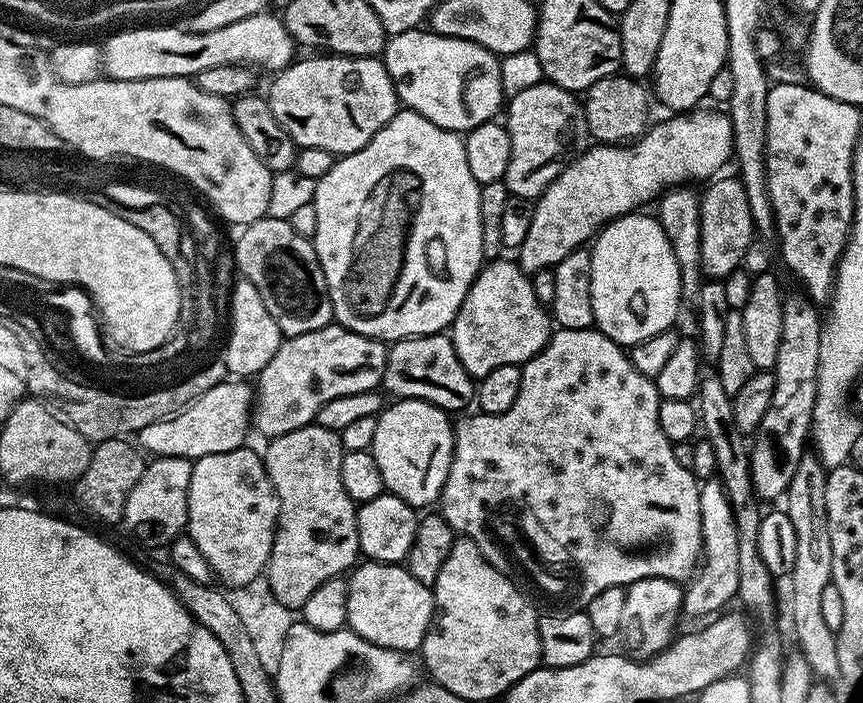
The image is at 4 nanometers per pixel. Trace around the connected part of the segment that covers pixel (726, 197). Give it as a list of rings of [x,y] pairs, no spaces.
[[[735,175],[723,176],[713,179],[709,188],[699,193],[700,270],[705,277],[719,281],[743,265],[746,246],[754,239],[746,190]]]

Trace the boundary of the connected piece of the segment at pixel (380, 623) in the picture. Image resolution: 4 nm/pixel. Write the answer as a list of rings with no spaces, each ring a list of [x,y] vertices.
[[[370,559],[357,563],[346,579],[347,627],[366,638],[366,642],[374,642],[374,646],[405,654],[419,653],[435,611],[431,587],[418,582],[403,563],[383,564]]]

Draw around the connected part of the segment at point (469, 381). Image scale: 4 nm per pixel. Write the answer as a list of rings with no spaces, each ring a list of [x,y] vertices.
[[[435,332],[429,336],[408,336],[395,341],[388,348],[382,388],[389,397],[425,400],[449,414],[471,409],[476,398],[474,377],[462,366],[452,345],[451,335],[444,332]]]

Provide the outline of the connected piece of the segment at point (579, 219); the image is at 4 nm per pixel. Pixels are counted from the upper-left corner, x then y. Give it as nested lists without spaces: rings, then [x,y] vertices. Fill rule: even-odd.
[[[693,110],[683,114],[669,115],[669,120],[661,124],[653,123],[639,139],[629,143],[604,144],[589,146],[566,165],[562,174],[550,182],[550,186],[534,201],[534,219],[530,230],[518,250],[518,263],[522,271],[529,274],[543,268],[555,268],[566,254],[587,245],[596,233],[615,220],[618,216],[627,216],[629,212],[643,209],[670,188],[687,185],[688,180],[704,180],[715,177],[724,163],[733,159],[732,123],[723,111],[700,112]]]

